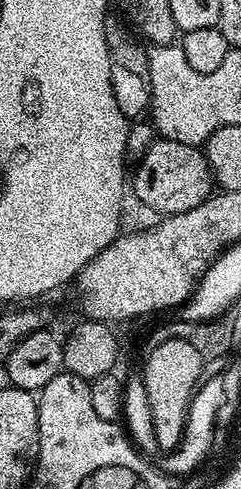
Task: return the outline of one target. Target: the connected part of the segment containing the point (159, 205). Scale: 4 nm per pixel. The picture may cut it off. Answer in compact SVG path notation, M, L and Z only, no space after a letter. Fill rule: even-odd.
M162 138L156 139L147 147L147 151L138 157L135 168L135 196L151 212L159 212L160 217L185 214L193 206L201 206L213 195L213 177L207 164L206 155L196 145L185 142L173 142Z

